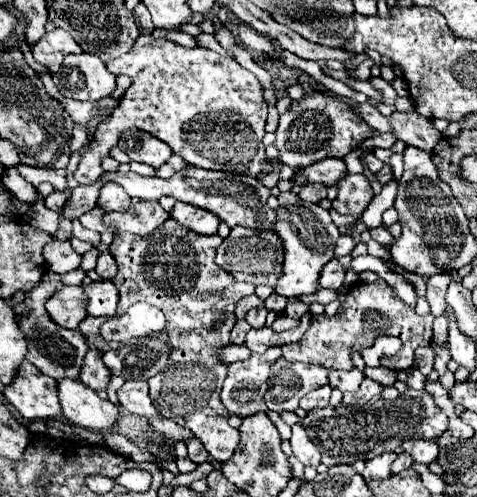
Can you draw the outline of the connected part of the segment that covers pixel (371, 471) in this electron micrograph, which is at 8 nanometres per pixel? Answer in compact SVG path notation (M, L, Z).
M383 453L383 455L375 457L375 459L365 461L365 471L363 471L365 481L371 481L371 479L385 479L385 477L389 477L389 475L391 475L391 473L389 473L389 465L393 463L395 457L397 457L395 453Z

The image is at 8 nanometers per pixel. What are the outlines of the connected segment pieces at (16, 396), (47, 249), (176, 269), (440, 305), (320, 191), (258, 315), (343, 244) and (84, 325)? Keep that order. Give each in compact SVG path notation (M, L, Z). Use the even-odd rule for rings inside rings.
M23 361L15 381L1 389L7 401L29 421L57 419L61 405L57 399L57 381L45 377L29 361Z
M51 241L43 247L43 259L45 269L53 273L67 273L79 267L81 255L75 253L69 241Z
M167 219L149 237L121 233L115 235L109 245L109 253L119 267L119 273L113 277L120 297L117 314L123 314L124 309L139 301L159 307L167 319L163 337L175 347L167 367L147 381L151 401L165 419L187 427L215 461L227 461L233 455L233 449L237 449L239 437L239 431L227 423L229 411L219 397L227 377L227 365L219 363L217 351L227 343L227 337L237 323L237 301L255 293L253 285L237 283L233 275L217 267L215 249L221 241L219 235L199 235L177 221ZM221 313L225 315L225 323L217 331L211 331L213 321L217 321Z
M441 273L441 275L433 275L427 279L427 301L431 305L431 313L435 317L439 317L445 309L447 309L447 303L445 303L445 291L449 287L449 281L451 281L451 275L449 273Z
M311 183L311 185L307 185L307 187L303 187L303 189L299 191L299 197L301 197L303 201L319 203L319 201L323 201L323 199L327 197L327 187L321 185L321 183Z
M261 305L259 309L251 309L247 315L245 315L245 321L251 325L251 327L265 327L265 321L267 321L267 309Z
M341 235L339 241L337 241L337 247L335 247L335 255L341 257L341 255L349 255L355 247L355 241L351 235Z
M87 316L85 317L85 319L83 319L83 321L81 321L78 326L78 329L85 337L97 336L102 339L98 331L100 325L104 323L107 319L107 317L93 318L91 316Z

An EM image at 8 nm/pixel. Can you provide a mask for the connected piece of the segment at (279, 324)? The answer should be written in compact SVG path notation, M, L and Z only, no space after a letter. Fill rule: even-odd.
M280 315L275 319L271 328L276 332L281 332L282 330L295 328L298 324L298 320L286 315Z

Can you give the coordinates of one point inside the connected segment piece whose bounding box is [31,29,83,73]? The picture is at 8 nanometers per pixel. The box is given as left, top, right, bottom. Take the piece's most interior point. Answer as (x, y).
(49, 51)

